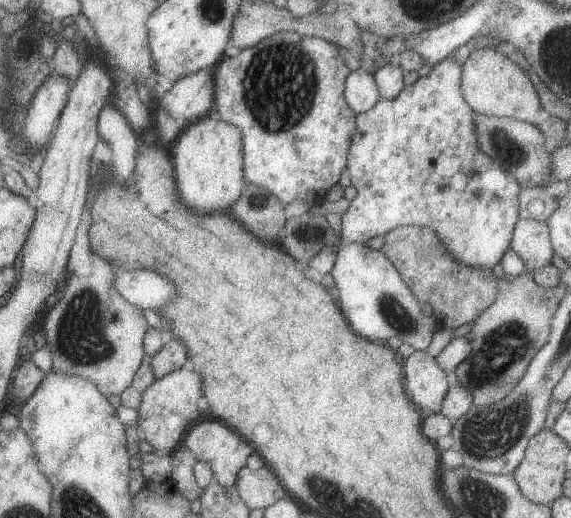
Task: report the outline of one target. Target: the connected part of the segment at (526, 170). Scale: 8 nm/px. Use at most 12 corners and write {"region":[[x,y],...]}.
{"region":[[474,112],[480,150],[536,188],[552,152],[533,123]]}

